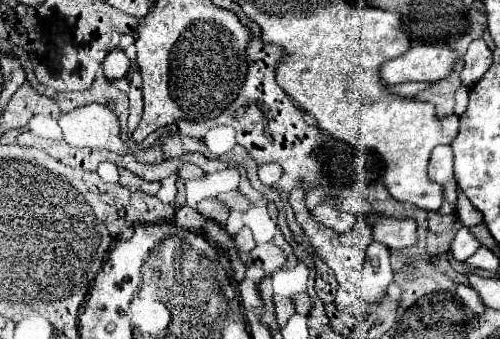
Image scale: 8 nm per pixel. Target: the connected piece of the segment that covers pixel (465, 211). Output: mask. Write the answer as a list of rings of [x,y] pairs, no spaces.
[[[458,189],[456,215],[462,221],[462,225],[466,225],[466,227],[474,227],[474,225],[482,223],[482,215],[476,211],[476,207],[470,203],[470,199],[466,199],[466,195],[460,189]]]

